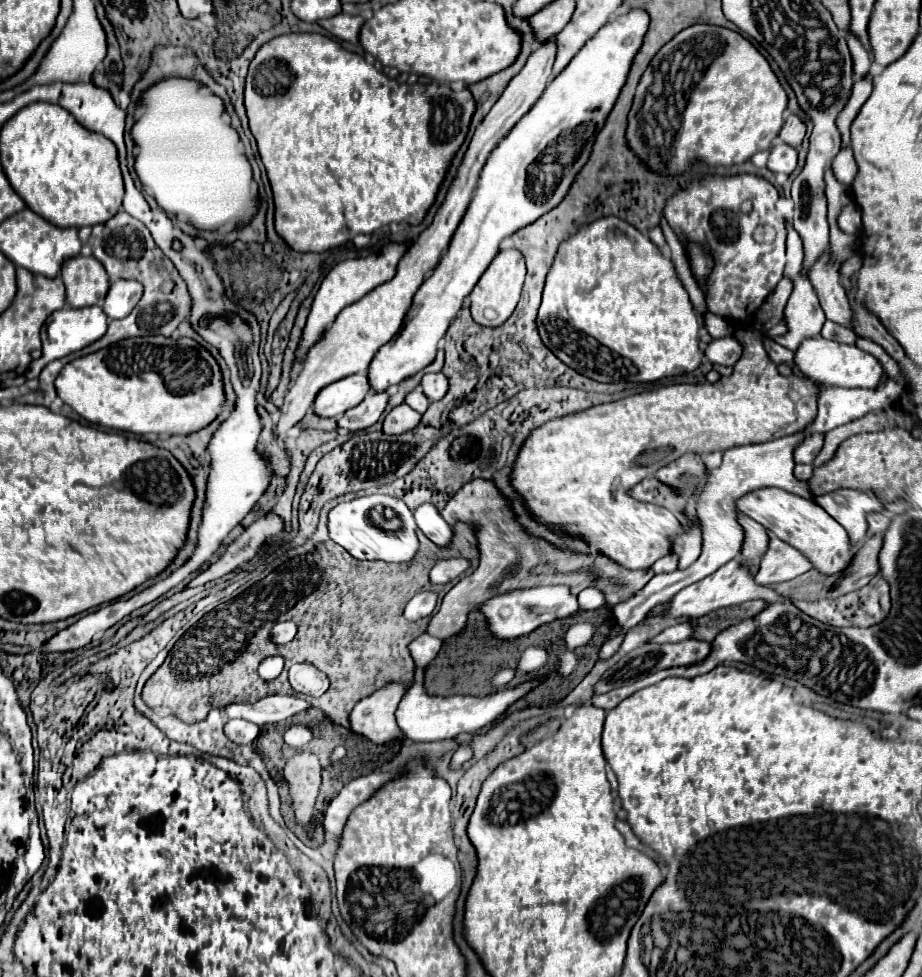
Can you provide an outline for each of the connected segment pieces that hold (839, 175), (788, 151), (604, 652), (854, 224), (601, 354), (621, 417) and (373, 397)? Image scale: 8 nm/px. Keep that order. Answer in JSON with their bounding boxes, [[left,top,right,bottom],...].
[[832,146,856,186],[768,144,796,174],[600,634,624,658],[838,204,860,234],[538,216,702,382],[510,328,820,570],[338,392,388,432]]

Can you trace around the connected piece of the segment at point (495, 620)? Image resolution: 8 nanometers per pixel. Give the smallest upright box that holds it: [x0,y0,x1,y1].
[480,586,580,640]

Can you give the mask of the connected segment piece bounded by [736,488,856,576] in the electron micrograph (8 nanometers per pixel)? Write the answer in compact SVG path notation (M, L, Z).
M760 488L760 492L750 492L748 496L742 496L740 500L736 500L736 506L740 512L768 526L770 532L778 536L782 542L802 552L820 574L832 576L836 572L846 570L852 564L856 546L850 542L848 532L818 504L804 500L800 496L792 496L790 492L784 492L778 488L766 488L766 490Z

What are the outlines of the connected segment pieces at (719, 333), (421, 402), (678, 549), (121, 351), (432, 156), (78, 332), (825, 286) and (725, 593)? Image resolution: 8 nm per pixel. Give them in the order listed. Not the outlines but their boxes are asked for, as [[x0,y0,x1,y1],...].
[[704,312,730,338],[406,388,430,414],[674,524,702,570],[54,336,226,436],[246,34,476,252],[28,306,108,378],[810,252,854,330],[662,560,782,618]]

